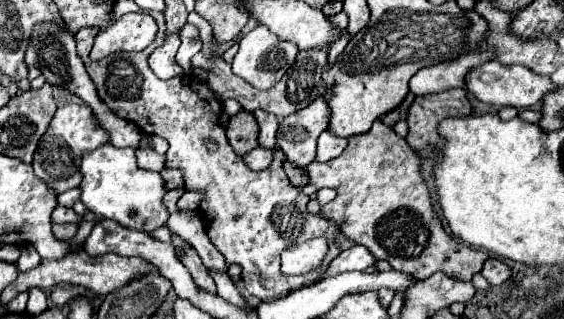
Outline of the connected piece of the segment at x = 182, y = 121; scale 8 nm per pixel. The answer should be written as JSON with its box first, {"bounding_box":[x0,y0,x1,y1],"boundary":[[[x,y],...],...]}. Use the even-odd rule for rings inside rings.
{"bounding_box":[76,27,340,301],"boundary":[[[86,27],[80,29],[76,33],[76,41],[78,41],[78,55],[82,57],[90,79],[94,81],[100,99],[110,105],[110,109],[114,113],[118,113],[118,117],[124,117],[132,123],[136,123],[146,135],[158,135],[164,137],[170,143],[170,149],[165,155],[165,167],[172,169],[180,169],[182,171],[182,179],[188,191],[200,191],[204,195],[204,199],[198,205],[200,217],[204,221],[206,233],[210,237],[210,241],[214,243],[214,247],[226,257],[226,263],[232,265],[240,265],[244,271],[244,285],[246,291],[262,301],[272,301],[284,293],[290,291],[290,287],[300,287],[302,283],[308,283],[310,279],[318,279],[318,273],[308,273],[308,275],[284,275],[280,273],[280,253],[286,247],[304,243],[306,239],[312,237],[324,237],[328,241],[328,253],[326,253],[326,261],[324,261],[324,269],[326,263],[330,263],[338,253],[340,247],[334,243],[334,237],[338,233],[338,225],[334,225],[334,221],[324,221],[320,217],[314,217],[306,211],[306,203],[308,197],[290,185],[286,173],[284,173],[284,161],[286,155],[278,149],[274,151],[274,159],[272,165],[264,171],[252,171],[240,155],[236,155],[226,139],[226,129],[220,125],[220,113],[222,113],[222,103],[214,97],[214,93],[210,91],[210,87],[190,75],[178,75],[172,79],[158,79],[152,69],[148,67],[148,55],[152,53],[152,45],[146,47],[144,51],[138,53],[114,53],[110,57],[92,61],[90,59],[90,49],[96,37],[96,29],[94,27]],[[206,141],[214,141],[218,143],[216,151],[210,151],[206,147]]]}

